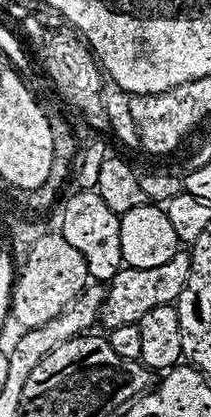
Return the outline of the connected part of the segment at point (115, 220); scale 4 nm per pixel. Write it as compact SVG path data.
M82 189L74 192L65 201L59 232L67 239L67 243L71 243L71 247L75 247L75 251L79 251L79 255L83 255L90 278L97 283L108 283L123 267L119 243L121 218L115 211L111 211L111 207L107 207L107 203L103 203L96 191Z

